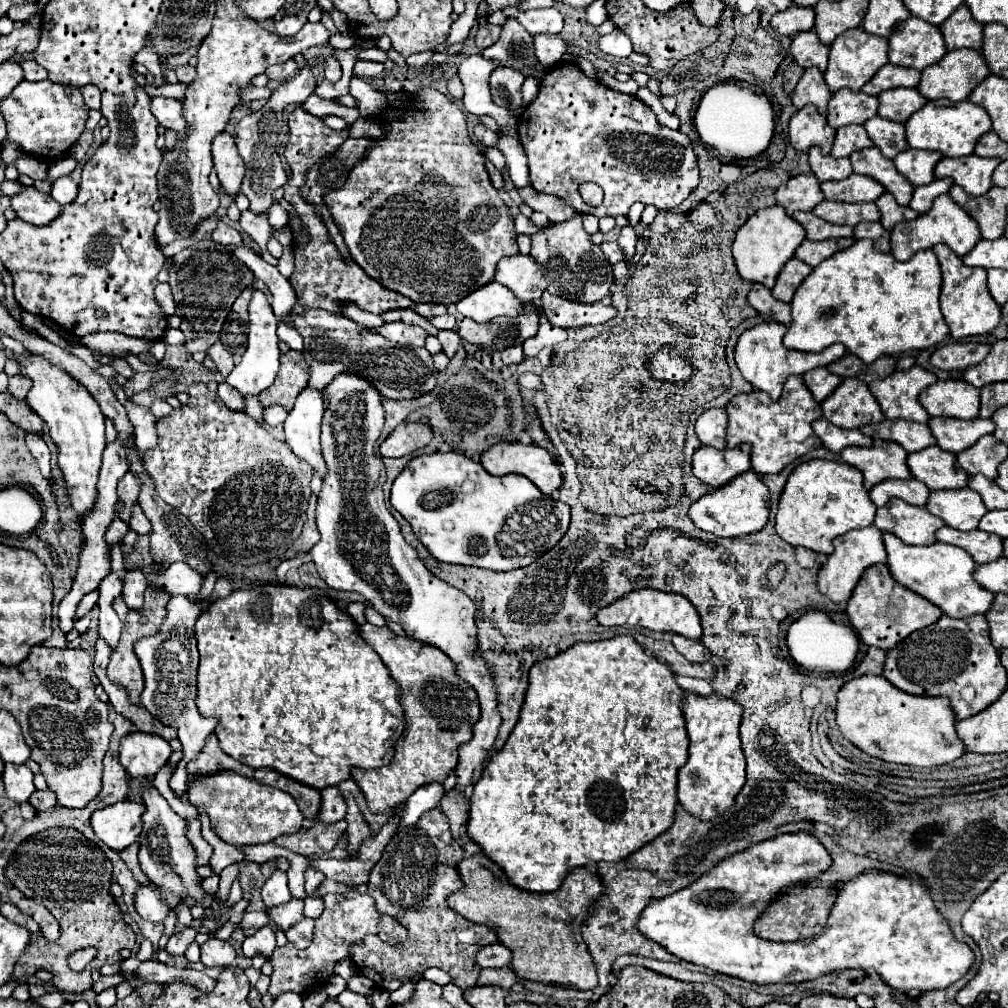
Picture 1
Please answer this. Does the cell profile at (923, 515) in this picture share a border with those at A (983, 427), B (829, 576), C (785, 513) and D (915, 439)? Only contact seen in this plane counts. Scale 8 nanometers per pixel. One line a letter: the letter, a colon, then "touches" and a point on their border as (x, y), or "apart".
A: apart
B: touches (878, 528)
C: touches (874, 515)
D: apart

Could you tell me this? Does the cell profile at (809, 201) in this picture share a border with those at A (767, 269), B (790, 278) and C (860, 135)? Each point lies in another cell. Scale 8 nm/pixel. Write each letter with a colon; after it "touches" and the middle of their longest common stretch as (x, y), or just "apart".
A: touches (784, 209)
B: apart
C: apart

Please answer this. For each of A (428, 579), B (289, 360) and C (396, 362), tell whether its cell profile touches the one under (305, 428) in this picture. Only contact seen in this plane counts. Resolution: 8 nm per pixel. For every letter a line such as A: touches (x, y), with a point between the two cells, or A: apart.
A: touches (319, 435)
B: touches (296, 397)
C: touches (314, 387)

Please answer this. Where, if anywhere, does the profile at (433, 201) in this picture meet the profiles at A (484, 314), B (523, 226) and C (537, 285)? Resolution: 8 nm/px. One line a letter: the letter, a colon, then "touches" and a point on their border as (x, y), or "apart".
A: touches (474, 291)
B: touches (514, 226)
C: touches (499, 260)

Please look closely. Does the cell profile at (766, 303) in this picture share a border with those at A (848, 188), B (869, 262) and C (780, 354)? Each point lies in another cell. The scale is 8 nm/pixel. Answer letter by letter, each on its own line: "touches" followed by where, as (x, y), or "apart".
A: apart
B: touches (791, 314)
C: touches (777, 322)

